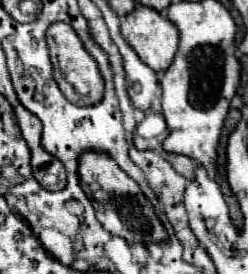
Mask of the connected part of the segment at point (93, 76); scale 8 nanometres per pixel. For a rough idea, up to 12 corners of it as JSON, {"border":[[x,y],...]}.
{"border":[[68,23],[46,29],[54,79],[74,105],[96,105],[104,81]]}

